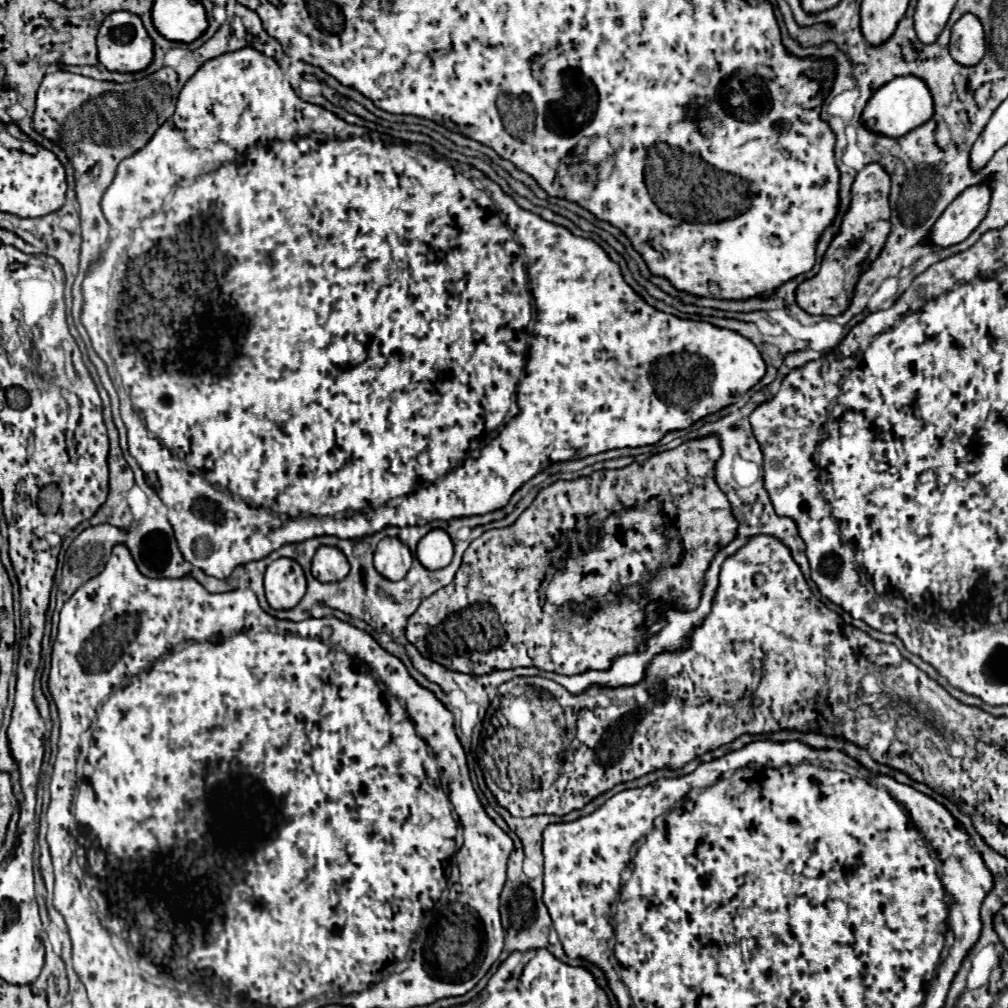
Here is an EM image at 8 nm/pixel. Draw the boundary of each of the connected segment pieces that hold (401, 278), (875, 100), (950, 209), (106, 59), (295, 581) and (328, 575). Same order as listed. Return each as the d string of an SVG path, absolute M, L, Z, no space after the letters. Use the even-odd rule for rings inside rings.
M244 47L244 49L240 49L240 51L232 51L232 53L228 53L228 55L220 55L220 57L216 57L216 59L210 59L210 61L208 61L208 63L204 63L204 65L202 65L202 67L200 67L200 71L196 71L196 75L192 75L192 79L188 79L188 83L186 83L186 87L184 87L184 91L180 91L180 97L178 97L178 103L176 103L176 111L174 111L174 115L172 115L172 117L170 117L170 119L168 119L168 123L164 123L164 125L162 125L162 127L160 127L160 129L158 129L158 131L156 131L156 135L154 135L154 137L152 137L152 139L150 139L150 141L148 141L148 143L146 143L146 145L144 145L144 147L142 147L142 149L140 149L140 151L136 151L136 155L130 155L130 157L128 157L128 159L122 159L122 161L120 161L120 165L118 165L118 169L116 169L116 175L114 175L114 181L112 181L112 183L110 183L110 187L108 187L108 189L106 189L106 191L104 191L104 195L102 195L102 201L100 201L100 207L102 207L102 213L104 213L104 217L106 217L106 221L108 221L108 225L110 225L110 227L112 227L112 229L114 229L114 231L116 231L116 235L114 235L114 237L112 237L112 241L110 241L110 243L108 243L108 247L106 247L106 249L104 249L104 251L102 251L102 255L100 255L100 259L98 259L98 261L94 261L94 263L90 263L90 265L88 265L88 269L86 269L86 277L84 277L84 281L82 281L82 297L84 297L84 303L82 303L82 313L80 313L80 321L82 321L82 325L84 325L84 327L86 327L86 329L88 329L88 331L90 331L90 333L92 333L92 335L90 335L90 341L92 341L92 347L94 347L94 351L96 351L96 353L98 353L98 357L100 357L100 359L102 359L102 361L104 361L104 363L106 363L106 367L108 367L108 373L110 373L110 375L120 375L120 397L122 397L122 395L124 395L124 397L126 397L126 399L128 399L128 401L124 401L124 403L122 403L122 405L120 405L120 413L122 413L122 421L124 421L124 425L126 425L126 429L128 429L128 451L130 451L130 455L132 455L132 457L134 457L134 459L136 459L136 461L138 461L138 465L140 465L140 469L142 469L142 471L144 471L144 479L146 479L146 483L148 483L148 485L150 485L150 487L152 487L152 489L154 489L154 491L156 491L156 493L158 493L158 497L160 497L160 499L162 499L162 503L164 503L164 505L166 505L166 507L168 507L168 519L170 519L170 525L172 525L172 527L174 527L174 533L176 533L176 541L178 541L178 549L180 549L180 551L182 551L182 555L184 555L184 559L186 559L186 561L188 561L188 563L192 563L192 565L194 565L194 567L198 567L198 569L202 569L202 571L204 571L204 573L206 573L206 575L212 575L212 577L216 577L216 579L226 579L226 577L228 577L228 575L230 575L230 573L232 573L232 571L234 571L234 569L236 569L236 567L238 567L238 565L244 565L244 563L250 563L250 561L256 561L256 559L264 559L264 557L268 557L268 555L270 555L270 553L272 553L272 551L276 551L276 549L280 549L280 547L282 547L282 545L286 545L286 543L302 543L302 541L306 541L306 539L312 539L312 537L320 537L320 535L336 535L336 537L338 537L338 539L362 539L362 537L368 537L368 535L374 535L374 533L378 533L378 531L382 531L382 529L384 529L384 527L390 527L390 525L394 525L394 527L408 527L408 525L410 525L410 527L412 527L412 525L424 525L424 523L430 523L430 521L450 521L450 519L458 519L458 517L472 517L472 515L484 515L484 513L490 513L490 511L496 511L496 509L502 509L502 507L506 507L506 503L508 503L508 501L510 501L510 497L512 497L512 495L514 495L514 491L518 491L518 489L520 489L520 487L522 487L522 485L524 485L524 483L526 483L526 481L528 481L528 479L532 479L532 477L534 477L534 475L536 475L536 473L540 473L540 471L544 471L544 469L546 469L546 467L548 467L548 465L552 465L552 463L560 463L560 461L570 461L570 459L582 459L582 457L588 457L588 455L596 455L596 453L602 453L602 451L610 451L610 449L616 449L616 447L618 447L618 449L620 449L620 447L644 447L644 445L654 445L654 443L658 443L658 441L660 441L660 439L662 439L662 437L664 437L664 435L666 435L666 433L670 433L670 431L676 431L676 429L688 429L688 427L690 427L690 425L694 425L694 423L696 423L696 421L698 421L698 419L702 419L702 417L706 417L706 415L712 415L712 413L718 413L718 411L720 411L720 409L724 409L724 407L728 407L728 405L732 405L732 403L734 403L734 401L736 401L736 399L740 399L740 397L742 397L742 395L744 395L744 393L746 393L746 391L748 391L748 389L750 389L750 387L754 387L754 385L756 385L756 383L758 383L758 381L760 381L760 379L762 379L762 377L764 377L764 373L766 373L766 365L764 365L764 359L762 359L762 357L760 357L760 351L758 351L758 349L756 349L756 345L754 345L754 343L748 343L748 339L744 339L744 337L742 337L742 335L736 335L736 331L728 331L728 329L720 329L720 327L716 327L716 325L710 325L710 323L706 323L706 321L692 321L692 319L680 319L680 317L676 317L676 315L668 315L668 313L662 313L662 311L658 311L658 309L656 309L656 307L652 307L652 305L648 305L648 303L646 303L646 301L644 301L644 299L642 299L642 297L640 297L640 295L638 295L638 293L636 293L636 291L634 291L634 289L632 289L632 287L630 287L630 285L628 285L628 283L626 283L626 281L624 281L624 277L622 277L622 271L620 271L620 267L618 267L618 263L614 263L614 261L612 261L612 259L610 259L610 257L608 257L608 255L606 255L606 251L604 251L604 249L602 249L602 247L600 247L600 245L598 245L598 243L596 243L596 241L592 241L592 239L584 239L584 237L576 237L576 235L572 235L572 233L570 233L570 231L568 231L568 229L566 229L566 227L562 227L562 225L556 225L556 223L550 223L550 221L544 221L544 219L542 219L542 217L540 217L540 215L536 215L536 213L530 213L530 211L527 211L527 210L524 210L524 209L522 209L522 207L518 207L518 205L516 205L516 201L514 201L514 199L513 199L513 198L512 198L512 197L511 197L511 196L509 196L509 195L507 195L507 194L506 194L506 193L504 193L504 192L503 192L503 191L502 191L502 189L501 189L501 187L500 187L500 186L499 186L499 185L498 185L498 184L497 184L497 183L495 183L495 182L494 182L494 181L492 181L492 180L491 180L491 179L489 179L489 178L488 178L488 177L487 177L487 176L486 176L486 175L485 175L485 174L483 174L483 173L482 173L482 172L481 172L481 171L479 171L479 170L477 170L477 169L475 169L475 168L474 168L474 167L472 167L472 166L470 166L470 165L468 165L468 164L462 164L462 163L459 163L459 166L460 166L460 169L461 169L461 170L462 170L462 171L463 171L463 172L464 172L464 173L466 173L466 174L468 174L468 175L471 175L471 177L472 177L472 178L476 178L476 179L478 179L478 180L480 180L480 181L481 181L481 183L482 183L482 185L483 185L483 186L484 186L484 188L485 188L485 190L487 190L487 191L484 191L484 189L478 189L478 187L476 187L476 185L474 185L474 181L472 181L472 179L468 179L468 177L466 177L466 175L462 175L462 173L458 173L458 171L456 171L456 169L454 169L454 167L450 167L450 165L448 165L448 163L444 163L444 161L438 161L438 159L434 159L434 157L430 157L430 155L426 155L426 153L420 153L420 151L414 151L414 149L410 149L410 147L408 147L408 145L394 145L394 143L384 143L384 141L382 141L382 139L378 139L378 137L374 137L374 135L372 135L372 133L370 133L370 131L368 131L368 129L364 129L364 127L356 127L356 125L348 125L348 123L346 123L346 121L342 121L342 119L340 119L340 117L336 117L336 115L334 115L334 113L332 113L332 111L328 111L328 109L324 109L324 107L318 107L318 105L312 105L312 103L306 103L306 101L302 101L302 99L300 99L300 97L298 97L298 95L296 95L296 93L294 93L294 89L292 89L292 87L290 87L290 83L288 83L288 79L286 79L286 77L284 77L284 75L282 75L282 69L280 69L280 67L278 67L278 63L276 63L276 61L274 61L274 59L272 59L272 57L266 57L266 55L264 55L264 53L260 53L260 51L256 51L256 49L252 49L252 47ZM522 250L523 250L523 252L524 252L524 253L525 253L525 255L527 255L527 257L528 257L528 261L527 261L527 265L524 265L524 271L522 271ZM528 283L530 283L530 287L532 287L532 297L534 297L534 307L536 307L536 325L534 325L534 331L532 331L532 341L530 341L530 351L528 351L528 363L526 363L526 349L528 349L528 337L530 337L530 335L528 335L528 323L530 323L530 317L532 317L532 309L530 309L530 305L532 305L532 299L530 299L530 293L528 293ZM150 303L172 303L172 307L168 307L168 311L150 311ZM128 339L132 339L132 341L134 341L134 343L136 343L136 345L132 345L132 347L130 347L130 345L128 345ZM672 355L674 355L674 361L658 361L658 359L660 359L660 357L672 357ZM514 391L516 391L516 399L518 399L518 405L520 405L520 413L518 413L518 415L516 415L516 417L512 417L512 419L510 419L510 421L508 421L508 423L506 423L506 425L504 425L504 431L500 431L500 427L502 427L502 423L504 423L504 417L506 417L506 415L508 415L508 411L510 411L510 403L512 403L512 395L514 395ZM484 443L488 443L488 445L486 445L486 447L484 447L484 449L482 449L482 453L480 453L480 457L478 457L478 459L474 459L474 461L470 461L470 459L472 459L472 453L474 453L474 451L476 451L476 449L478 449L478 447L480 447L480 445L484 445ZM280 515L288 515L288 517L290 517L290 519L288 519L288 521L280 521Z
M906 75L906 77L892 79L890 83L882 85L872 95L872 99L866 103L866 107L860 115L860 123L864 123L864 127L868 127L876 135L898 139L898 137L904 137L906 133L910 133L912 129L920 127L922 123L926 123L932 115L934 115L932 95L930 95L926 83L914 75Z
M988 185L968 187L944 209L944 213L934 223L928 235L928 243L940 249L962 243L986 217L988 203L990 203Z
M116 11L110 13L96 37L98 45L98 59L108 71L118 71L118 73L134 73L142 71L150 65L152 61L152 39L148 37L142 21L138 15L128 13L128 11Z
M276 559L264 575L266 599L272 609L292 609L306 593L306 577L302 567L292 559Z
M320 547L312 559L312 575L320 583L338 583L350 571L344 553L336 547Z

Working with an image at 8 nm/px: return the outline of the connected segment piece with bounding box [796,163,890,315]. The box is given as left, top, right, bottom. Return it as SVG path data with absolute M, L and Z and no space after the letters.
M868 163L862 171L858 171L854 183L852 183L852 199L850 199L850 207L848 213L842 217L842 225L838 235L830 241L828 251L824 253L820 271L812 277L802 281L796 287L796 303L810 315L840 315L842 311L846 311L850 299L852 299L852 291L856 285L858 275L866 269L860 265L868 265L870 261L874 261L878 257L878 253L882 251L886 237L890 233L890 205L888 205L888 193L890 193L890 177L888 173L878 165L878 163Z

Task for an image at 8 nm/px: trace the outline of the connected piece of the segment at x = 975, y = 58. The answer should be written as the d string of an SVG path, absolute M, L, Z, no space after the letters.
M966 13L952 27L950 55L956 63L960 63L964 67L972 67L982 61L984 53L986 53L984 29L976 15Z

